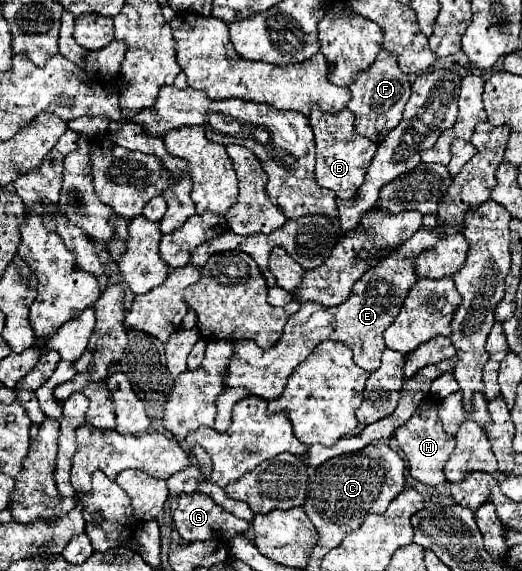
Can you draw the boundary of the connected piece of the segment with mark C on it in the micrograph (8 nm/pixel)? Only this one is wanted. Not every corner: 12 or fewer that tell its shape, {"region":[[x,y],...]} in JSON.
{"region":[[386,443],[310,471],[306,515],[336,547],[404,489]]}

